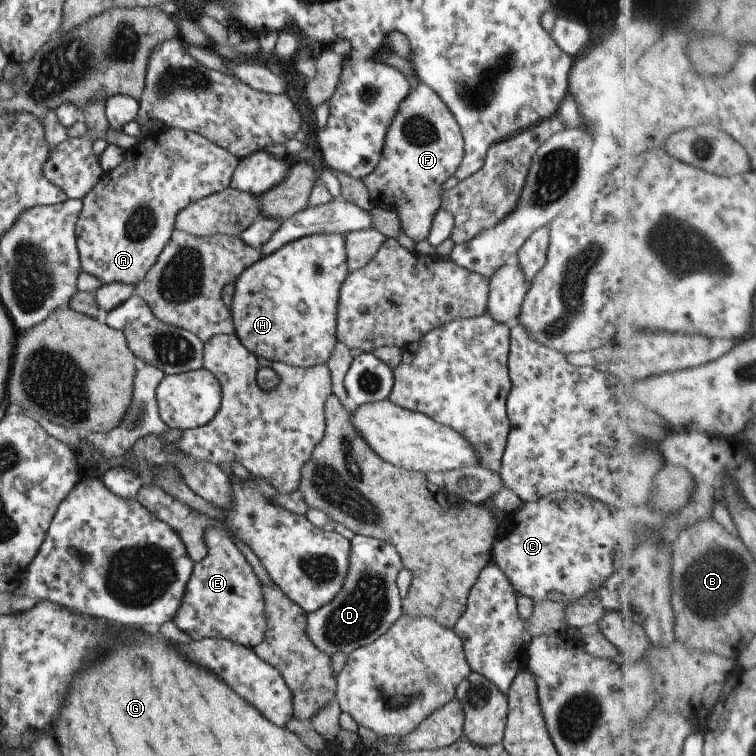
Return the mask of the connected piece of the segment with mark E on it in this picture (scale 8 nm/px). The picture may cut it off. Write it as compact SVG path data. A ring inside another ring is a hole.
M206 529L205 543L207 555L193 566L185 597L172 621L193 640L206 637L230 639L253 649L263 641L267 629L263 586L248 560L224 530Z

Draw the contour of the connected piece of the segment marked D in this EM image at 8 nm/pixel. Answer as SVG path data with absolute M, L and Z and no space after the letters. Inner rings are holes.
M354 535L349 541L349 565L342 588L331 601L307 613L310 640L330 656L339 652L349 655L358 647L378 640L403 614L396 587L396 576L403 564L395 546L364 535Z

